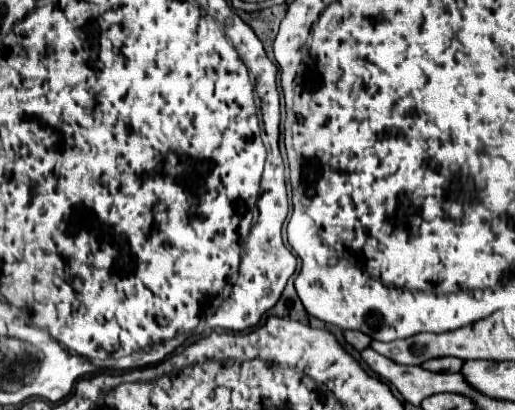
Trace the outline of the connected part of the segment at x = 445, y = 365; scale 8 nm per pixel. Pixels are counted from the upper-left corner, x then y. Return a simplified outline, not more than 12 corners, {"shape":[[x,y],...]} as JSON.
{"shape":[[441,357],[423,363],[429,371],[461,371],[465,361]]}

